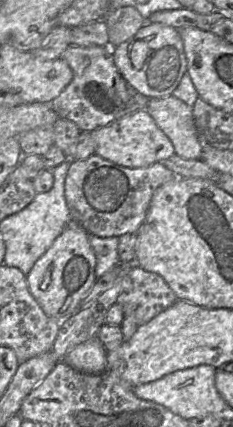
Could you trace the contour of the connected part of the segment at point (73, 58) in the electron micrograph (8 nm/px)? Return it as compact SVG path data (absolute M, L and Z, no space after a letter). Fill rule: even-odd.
M70 45L60 58L72 69L73 79L50 104L60 118L74 122L81 131L93 131L125 115L147 109L149 98L135 91L119 73L110 46Z

